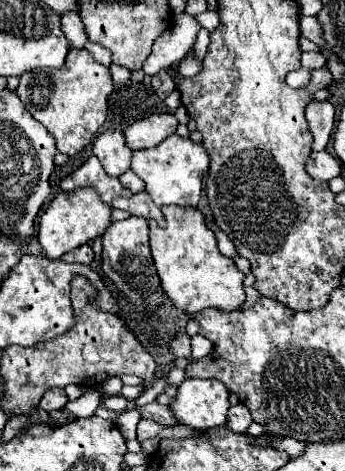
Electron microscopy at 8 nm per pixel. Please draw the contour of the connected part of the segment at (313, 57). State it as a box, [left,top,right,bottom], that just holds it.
[301,51,325,71]

